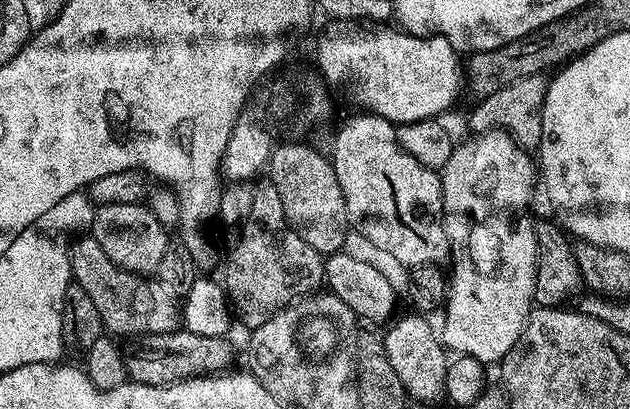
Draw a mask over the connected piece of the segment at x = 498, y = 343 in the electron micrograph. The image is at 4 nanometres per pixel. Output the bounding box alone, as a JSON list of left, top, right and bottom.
[443,209,537,363]

